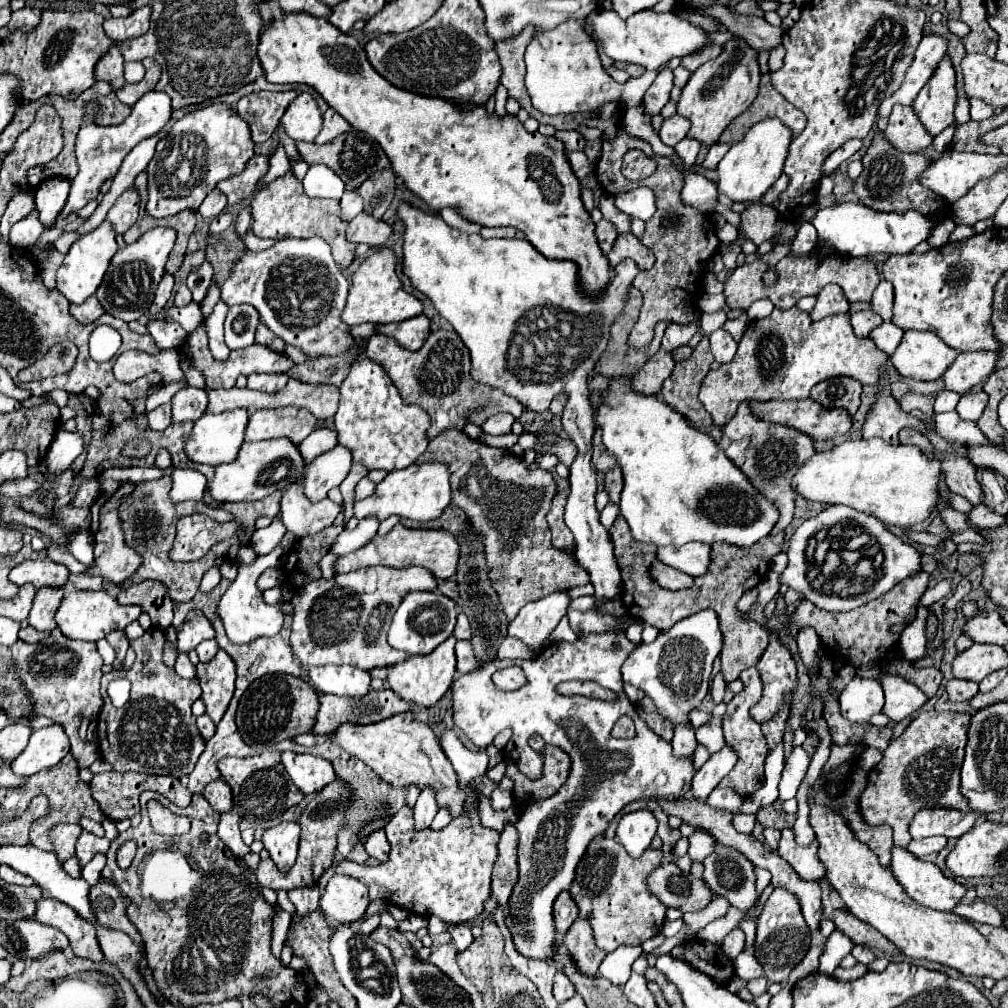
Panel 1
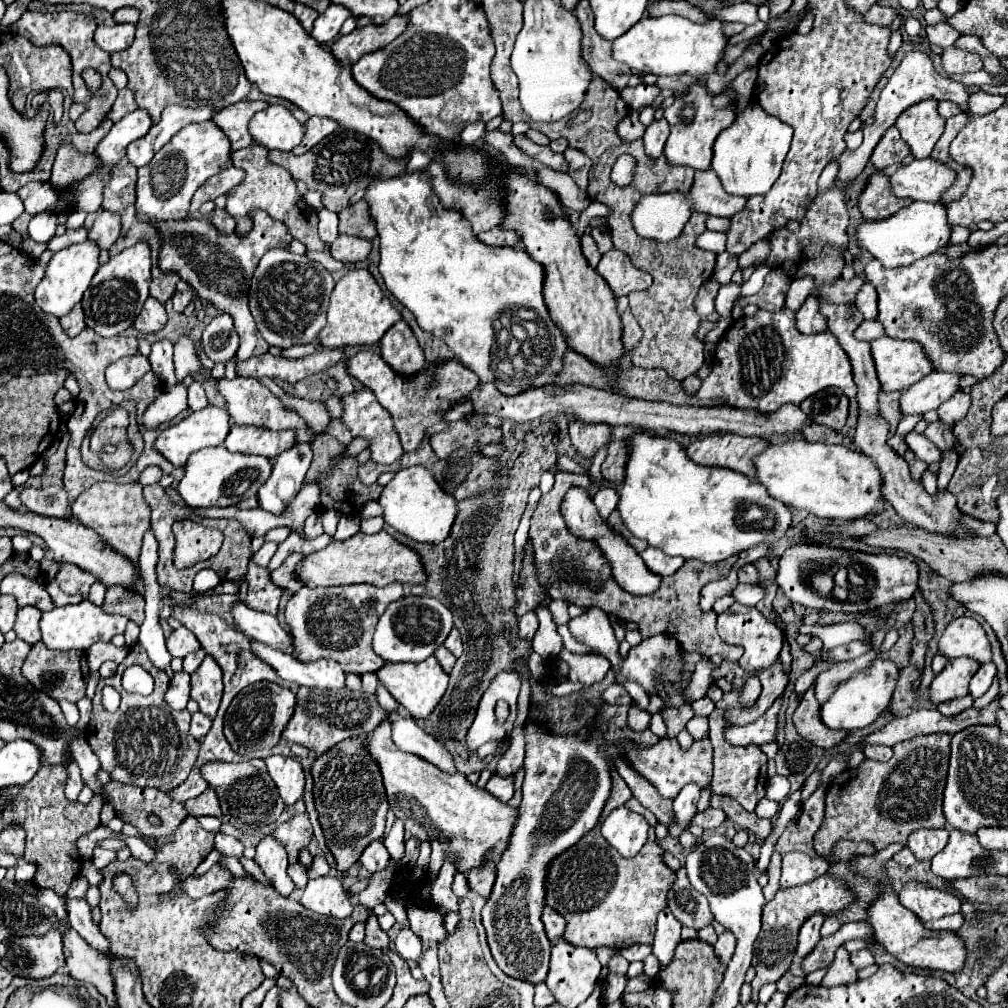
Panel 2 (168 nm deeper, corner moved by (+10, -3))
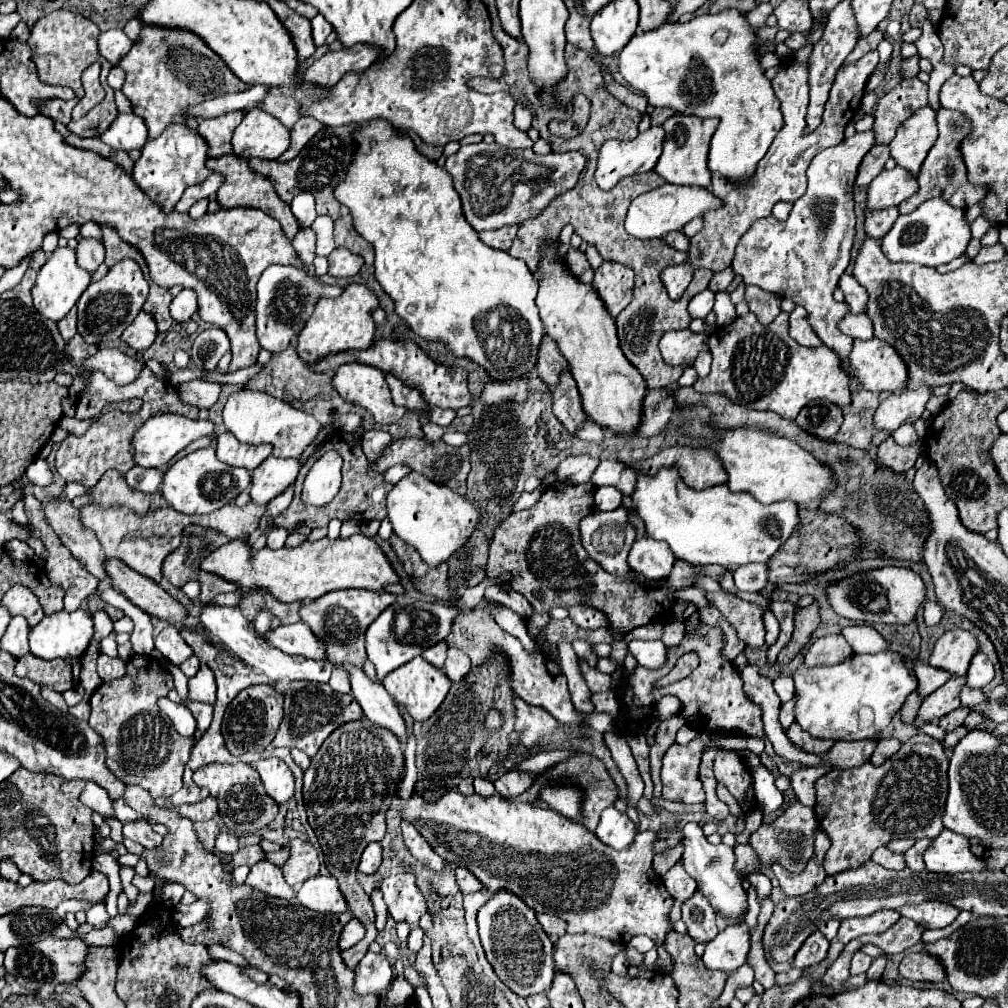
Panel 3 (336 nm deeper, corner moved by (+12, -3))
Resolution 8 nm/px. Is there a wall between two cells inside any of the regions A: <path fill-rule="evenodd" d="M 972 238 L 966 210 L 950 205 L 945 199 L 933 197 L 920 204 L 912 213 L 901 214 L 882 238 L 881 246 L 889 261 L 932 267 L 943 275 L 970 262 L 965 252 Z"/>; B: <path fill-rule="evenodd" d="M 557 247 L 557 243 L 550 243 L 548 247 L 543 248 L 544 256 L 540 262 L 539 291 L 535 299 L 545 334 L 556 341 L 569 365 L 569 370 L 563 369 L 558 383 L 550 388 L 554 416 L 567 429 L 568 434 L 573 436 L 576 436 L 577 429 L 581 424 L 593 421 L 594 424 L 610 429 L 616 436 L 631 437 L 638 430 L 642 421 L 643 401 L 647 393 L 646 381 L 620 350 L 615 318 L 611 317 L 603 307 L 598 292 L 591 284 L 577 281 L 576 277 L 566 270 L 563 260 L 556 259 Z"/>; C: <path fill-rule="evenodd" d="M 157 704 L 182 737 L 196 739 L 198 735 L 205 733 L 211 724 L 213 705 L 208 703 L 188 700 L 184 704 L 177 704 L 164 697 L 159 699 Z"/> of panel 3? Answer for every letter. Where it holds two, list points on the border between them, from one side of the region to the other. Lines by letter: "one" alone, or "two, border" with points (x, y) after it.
A: two, border (964, 254), (960, 254), (948, 262), (934, 267)
B: two, border (569, 370), (579, 394), (581, 409), (589, 420)
C: two, border (185, 703), (195, 718), (198, 734)

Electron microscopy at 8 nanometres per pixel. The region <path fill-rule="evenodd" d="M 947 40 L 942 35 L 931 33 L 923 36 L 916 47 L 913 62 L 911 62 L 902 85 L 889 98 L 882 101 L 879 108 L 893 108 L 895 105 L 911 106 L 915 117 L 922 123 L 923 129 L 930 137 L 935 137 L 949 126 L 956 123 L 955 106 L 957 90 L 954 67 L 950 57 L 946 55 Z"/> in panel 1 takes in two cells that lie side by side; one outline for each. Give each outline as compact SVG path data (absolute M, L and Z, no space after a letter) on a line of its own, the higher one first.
M931 33L923 36L920 43L916 47L915 56L913 62L911 62L906 74L904 75L902 85L898 87L898 90L894 91L889 98L882 101L879 108L893 108L895 105L911 106L914 103L914 99L918 97L918 93L922 90L923 86L930 81L934 72L940 65L943 57L946 55L947 40L942 35Z
M945 55L933 77L923 86L911 105L915 117L922 123L923 129L930 137L938 136L952 124L957 124L955 73L950 57Z

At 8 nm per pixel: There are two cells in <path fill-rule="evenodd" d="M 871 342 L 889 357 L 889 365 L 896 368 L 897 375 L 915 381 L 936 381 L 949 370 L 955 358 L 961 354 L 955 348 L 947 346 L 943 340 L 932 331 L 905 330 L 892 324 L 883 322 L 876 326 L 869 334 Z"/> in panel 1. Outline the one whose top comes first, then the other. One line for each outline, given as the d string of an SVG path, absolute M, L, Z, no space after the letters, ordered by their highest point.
M890 321L876 326L874 330L870 331L869 337L871 342L874 342L878 349L889 357L898 348L900 341L902 341L902 335L904 335L904 331Z
M905 330L898 348L889 356L889 365L903 378L936 381L959 354L932 331Z

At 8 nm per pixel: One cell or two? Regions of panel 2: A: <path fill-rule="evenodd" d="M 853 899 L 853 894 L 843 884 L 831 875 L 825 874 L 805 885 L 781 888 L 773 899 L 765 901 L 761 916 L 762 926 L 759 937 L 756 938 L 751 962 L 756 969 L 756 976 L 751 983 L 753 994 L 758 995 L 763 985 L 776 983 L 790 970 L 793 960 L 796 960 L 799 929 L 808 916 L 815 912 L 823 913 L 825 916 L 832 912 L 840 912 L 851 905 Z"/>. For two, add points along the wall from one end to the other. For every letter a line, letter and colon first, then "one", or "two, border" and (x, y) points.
A: one

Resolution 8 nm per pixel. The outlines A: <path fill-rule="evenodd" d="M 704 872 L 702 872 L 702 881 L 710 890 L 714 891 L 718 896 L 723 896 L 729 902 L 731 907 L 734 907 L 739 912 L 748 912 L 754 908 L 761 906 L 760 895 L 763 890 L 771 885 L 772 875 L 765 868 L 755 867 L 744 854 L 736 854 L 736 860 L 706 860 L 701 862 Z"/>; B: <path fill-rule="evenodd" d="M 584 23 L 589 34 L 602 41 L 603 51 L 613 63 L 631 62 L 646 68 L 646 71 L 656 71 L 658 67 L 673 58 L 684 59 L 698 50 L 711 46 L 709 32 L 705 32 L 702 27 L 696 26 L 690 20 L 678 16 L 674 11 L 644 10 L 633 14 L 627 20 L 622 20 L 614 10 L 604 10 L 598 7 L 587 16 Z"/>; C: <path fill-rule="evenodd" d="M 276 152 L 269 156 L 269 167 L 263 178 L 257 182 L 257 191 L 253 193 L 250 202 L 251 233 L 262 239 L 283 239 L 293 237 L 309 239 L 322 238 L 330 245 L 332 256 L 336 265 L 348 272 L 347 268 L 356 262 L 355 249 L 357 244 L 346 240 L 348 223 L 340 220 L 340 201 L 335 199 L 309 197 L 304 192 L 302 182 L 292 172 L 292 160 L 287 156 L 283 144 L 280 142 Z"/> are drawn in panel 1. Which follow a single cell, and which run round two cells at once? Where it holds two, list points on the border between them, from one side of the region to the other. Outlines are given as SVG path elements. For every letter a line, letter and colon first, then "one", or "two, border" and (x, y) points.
A: two, border (755, 867), (753, 873), (755, 875), (755, 891), (757, 893), (755, 904), (757, 906)
B: one
C: two, border (291, 169), (274, 179), (258, 188)

